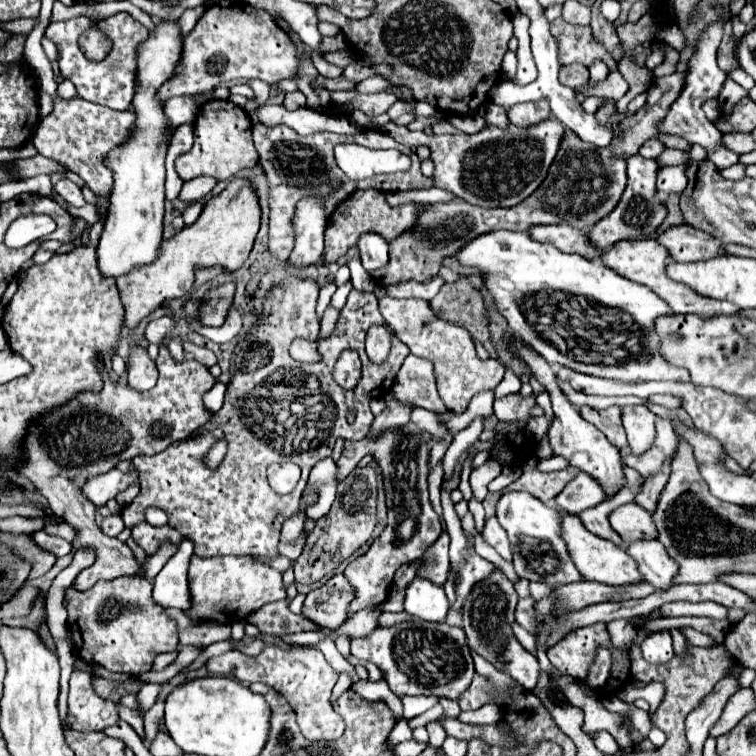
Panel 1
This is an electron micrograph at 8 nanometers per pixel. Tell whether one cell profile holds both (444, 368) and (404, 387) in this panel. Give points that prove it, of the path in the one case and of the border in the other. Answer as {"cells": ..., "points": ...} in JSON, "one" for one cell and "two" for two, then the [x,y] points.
{"cells":"two","points":[[410,354],[431,361],[439,396],[450,409],[453,409],[453,413]]}

